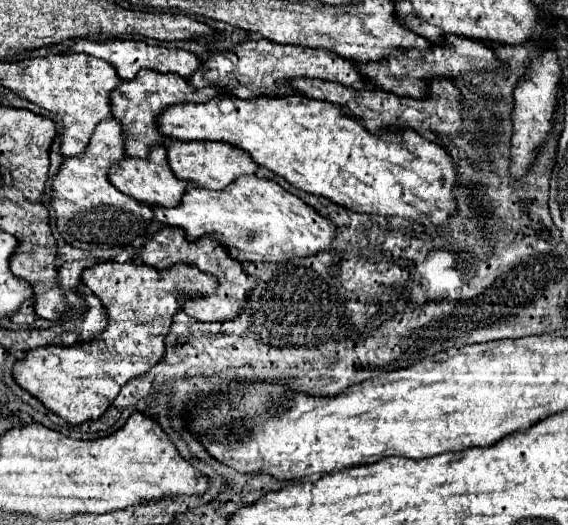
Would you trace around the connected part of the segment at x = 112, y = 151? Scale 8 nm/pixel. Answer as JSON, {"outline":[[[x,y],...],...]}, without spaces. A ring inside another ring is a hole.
{"outline":[[[109,118],[97,126],[85,154],[63,160],[63,166],[53,180],[51,202],[57,214],[57,230],[67,244],[87,252],[101,248],[135,250],[135,238],[143,240],[149,234],[153,210],[147,204],[119,192],[109,182],[109,168],[125,158],[125,138],[127,134],[123,124]]]}

